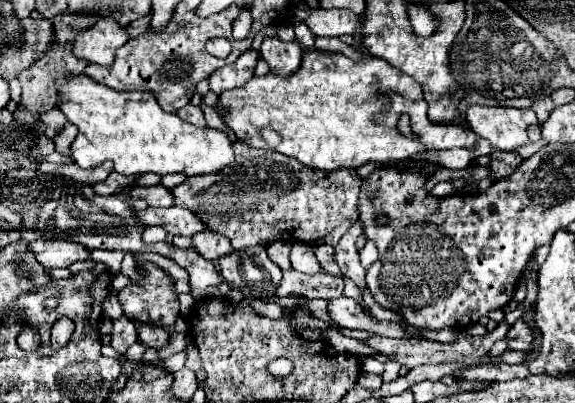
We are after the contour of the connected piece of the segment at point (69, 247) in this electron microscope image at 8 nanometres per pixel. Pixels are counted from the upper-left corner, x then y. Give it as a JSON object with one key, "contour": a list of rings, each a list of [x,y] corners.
{"contour":[[[34,240],[28,248],[48,270],[60,266],[68,268],[74,262],[86,262],[92,258],[92,252],[86,246],[68,240]]]}

